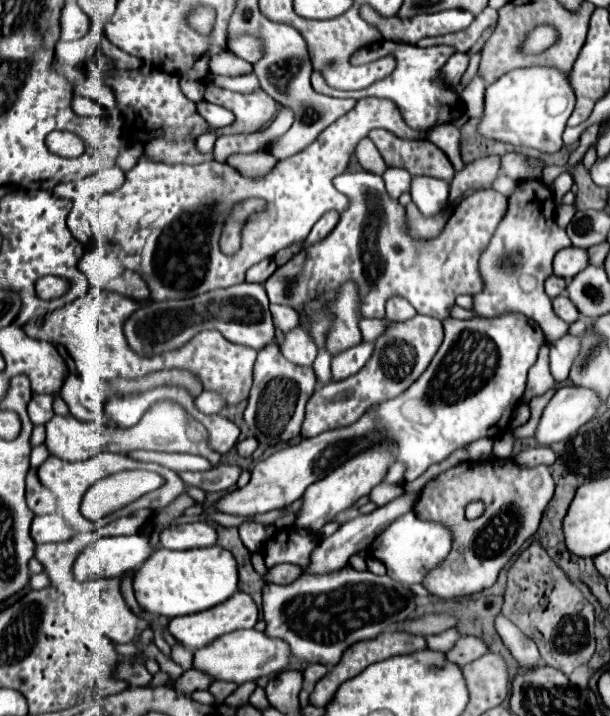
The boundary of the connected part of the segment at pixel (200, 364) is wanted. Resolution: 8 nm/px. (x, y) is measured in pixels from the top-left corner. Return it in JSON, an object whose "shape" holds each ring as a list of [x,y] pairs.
{"shape":[[[214,330],[200,332],[182,348],[159,355],[159,360],[164,360],[166,368],[180,368],[194,374],[202,382],[204,390],[218,392],[226,402],[226,406],[234,406],[248,398],[250,382],[252,382],[252,348],[232,344]]]}

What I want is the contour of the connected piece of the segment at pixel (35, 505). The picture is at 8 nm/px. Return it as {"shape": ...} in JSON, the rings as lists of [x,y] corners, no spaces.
{"shape":[[[30,468],[26,476],[26,500],[34,514],[52,514],[56,512],[56,498],[48,488],[44,488],[38,480],[36,468]]]}

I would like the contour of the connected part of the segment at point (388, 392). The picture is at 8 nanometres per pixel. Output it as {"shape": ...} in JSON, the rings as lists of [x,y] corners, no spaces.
{"shape":[[[416,314],[404,322],[388,322],[384,334],[380,334],[374,342],[372,358],[358,374],[340,382],[328,382],[320,390],[314,390],[306,404],[306,416],[300,434],[304,438],[312,438],[326,430],[354,424],[368,408],[402,394],[426,370],[438,346],[442,344],[442,338],[442,322],[432,316]]]}

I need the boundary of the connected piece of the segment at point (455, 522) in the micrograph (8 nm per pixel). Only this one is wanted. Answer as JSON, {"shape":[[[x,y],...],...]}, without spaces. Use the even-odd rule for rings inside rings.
{"shape":[[[488,460],[488,462],[462,462],[444,474],[430,480],[424,490],[420,492],[420,498],[416,502],[416,516],[422,520],[432,520],[438,524],[444,524],[452,532],[452,552],[436,566],[428,576],[424,576],[422,586],[436,598],[460,598],[470,596],[476,592],[482,592],[490,588],[498,572],[504,568],[504,564],[520,550],[520,546],[538,530],[540,518],[544,508],[548,506],[550,498],[554,496],[554,480],[548,470],[548,466],[536,466],[536,468],[520,468],[514,460]],[[472,500],[482,500],[486,504],[486,512],[478,520],[466,520],[464,508]]]}

